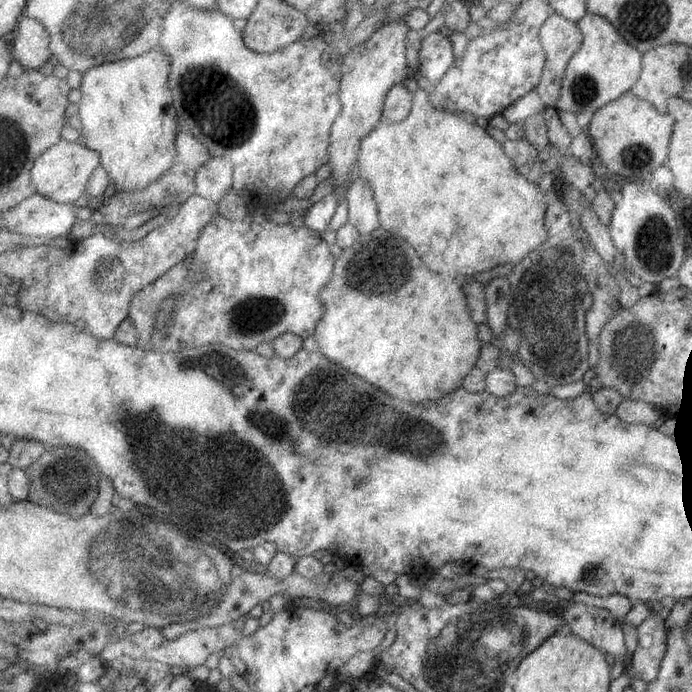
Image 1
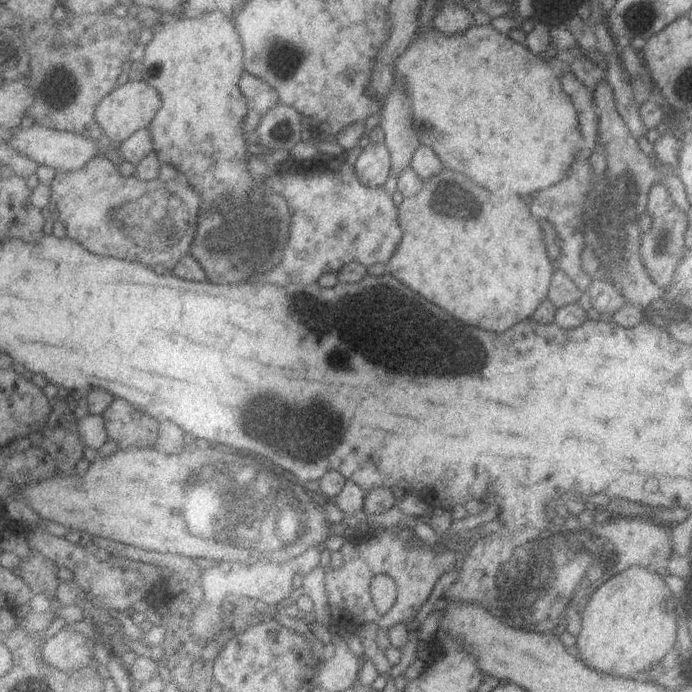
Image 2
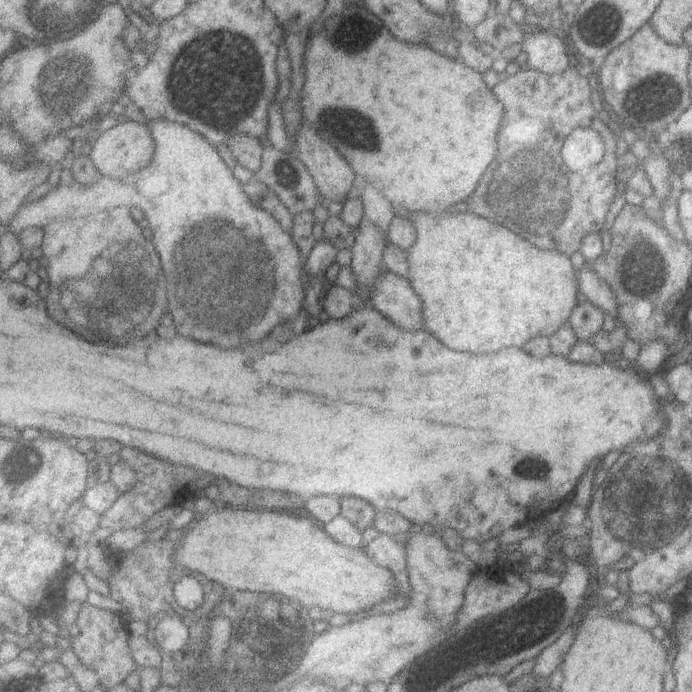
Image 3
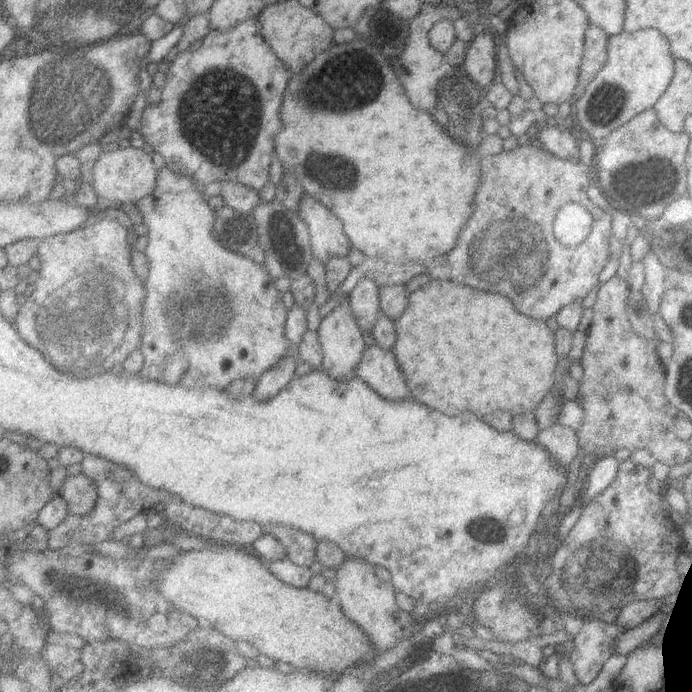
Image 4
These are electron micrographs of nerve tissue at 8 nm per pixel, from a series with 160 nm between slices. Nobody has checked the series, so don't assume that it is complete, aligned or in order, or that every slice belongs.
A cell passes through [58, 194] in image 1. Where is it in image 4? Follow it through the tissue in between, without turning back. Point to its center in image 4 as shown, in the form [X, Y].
[124, 176]

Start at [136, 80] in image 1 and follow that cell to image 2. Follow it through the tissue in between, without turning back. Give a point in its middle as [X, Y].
[197, 64]

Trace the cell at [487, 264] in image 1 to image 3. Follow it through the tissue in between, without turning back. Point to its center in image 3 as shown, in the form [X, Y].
[420, 128]

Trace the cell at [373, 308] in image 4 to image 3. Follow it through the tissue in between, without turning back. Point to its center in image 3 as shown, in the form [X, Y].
[375, 209]

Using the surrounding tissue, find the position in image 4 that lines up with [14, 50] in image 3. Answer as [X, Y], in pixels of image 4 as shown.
[19, 56]

